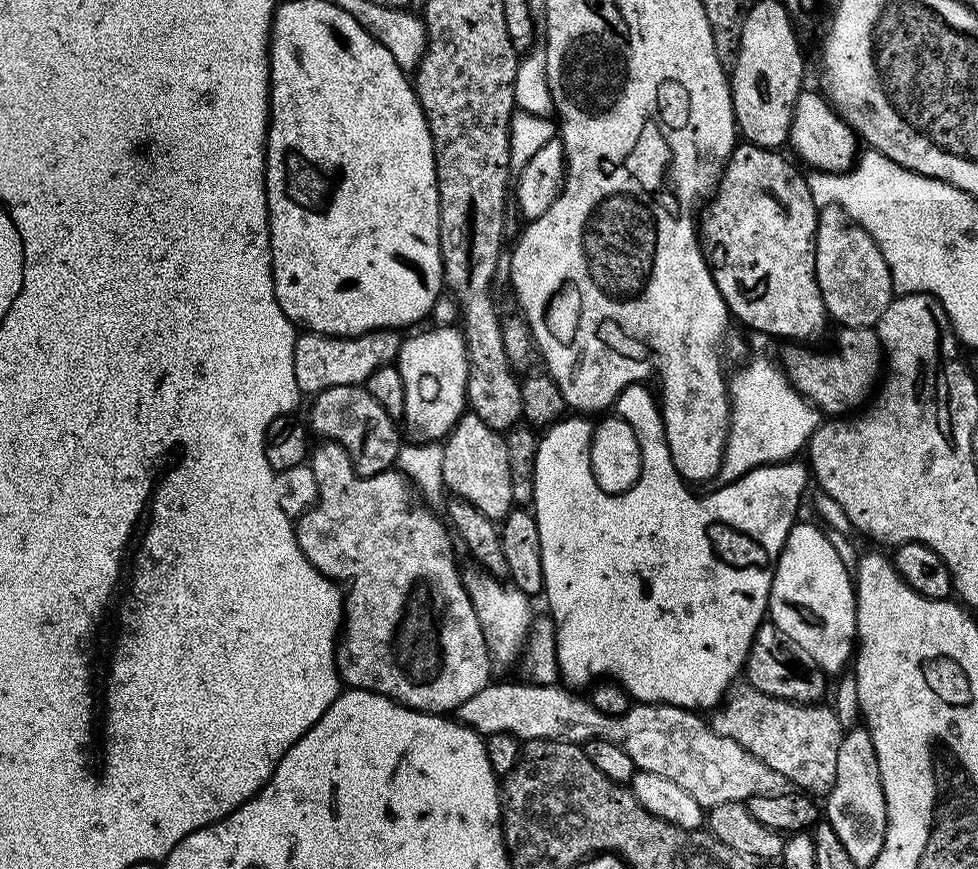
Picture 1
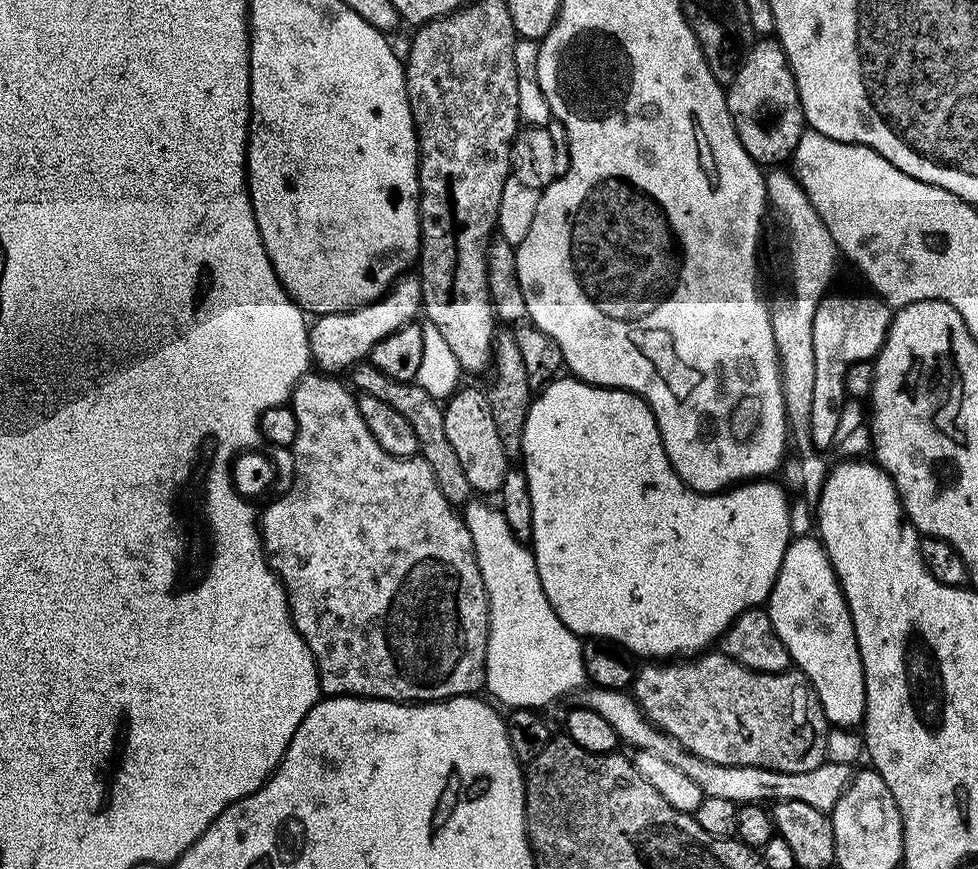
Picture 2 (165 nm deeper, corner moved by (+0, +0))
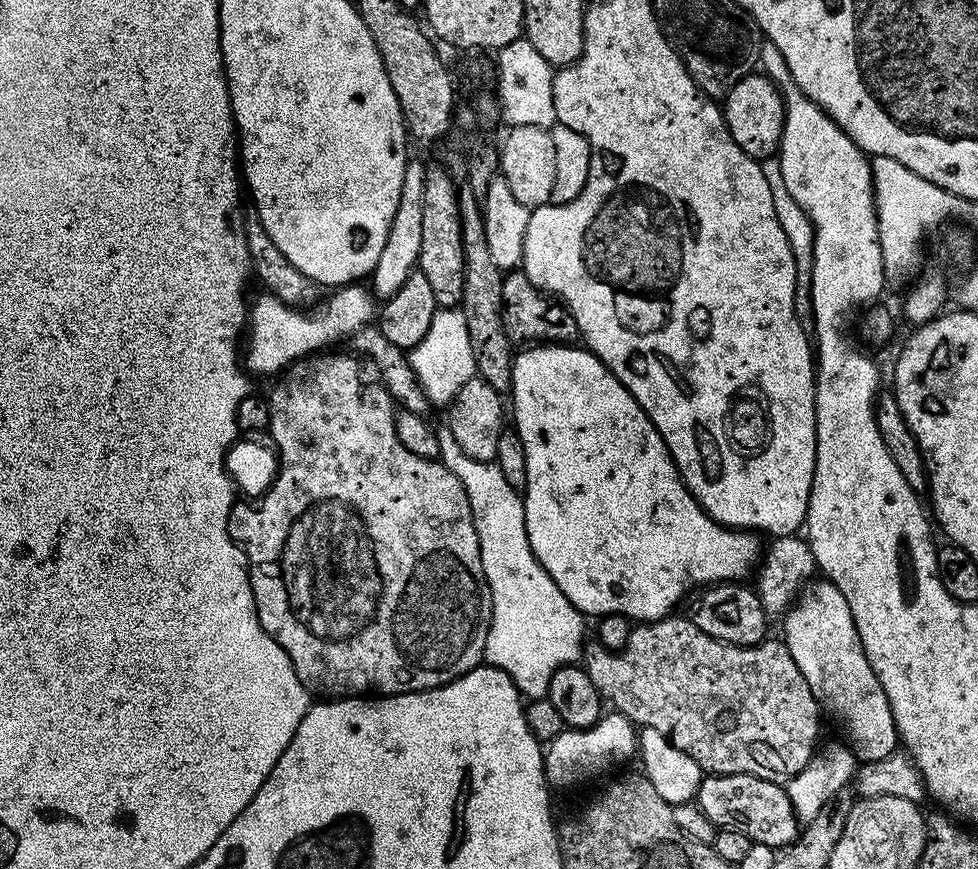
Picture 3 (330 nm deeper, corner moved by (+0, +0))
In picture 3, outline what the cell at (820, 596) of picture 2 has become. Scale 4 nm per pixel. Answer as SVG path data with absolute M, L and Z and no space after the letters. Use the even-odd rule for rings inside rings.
M820 578L809 583L788 608L784 620L782 639L790 650L802 678L810 686L816 703L840 723L848 735L847 743L860 764L878 762L886 754L897 751L898 737L894 726L894 714L882 690L882 682L870 670L850 606L842 598L842 590Z

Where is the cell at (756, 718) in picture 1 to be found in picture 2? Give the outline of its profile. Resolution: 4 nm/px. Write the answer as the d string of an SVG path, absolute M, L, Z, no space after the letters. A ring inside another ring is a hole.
M708 650L683 662L648 662L635 673L631 695L655 728L661 728L690 754L722 766L758 766L775 772L805 772L825 763L829 722L820 699L799 670L755 672L734 662L723 650Z

